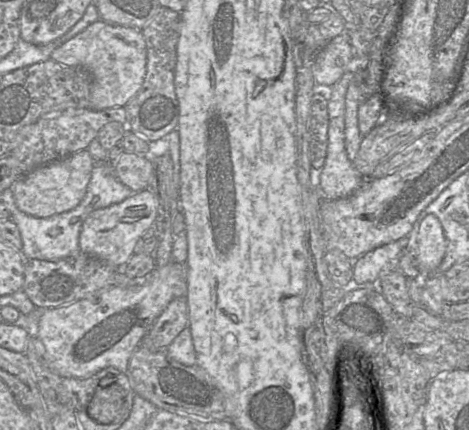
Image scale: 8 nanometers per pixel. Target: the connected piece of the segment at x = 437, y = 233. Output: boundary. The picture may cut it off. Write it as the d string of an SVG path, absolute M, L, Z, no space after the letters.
M427 215L417 235L417 257L422 273L434 273L441 264L447 248L444 230L439 219Z

